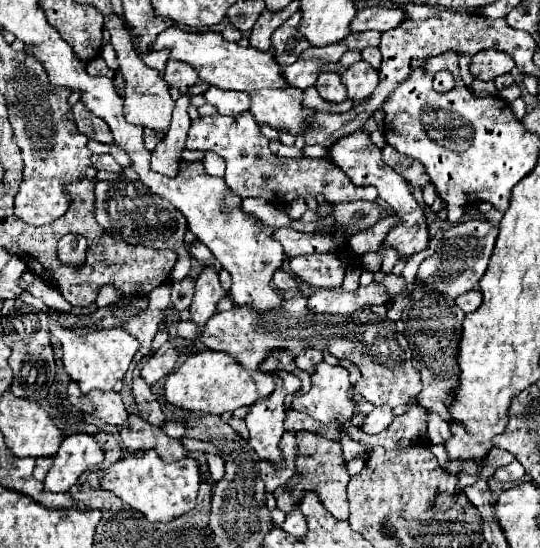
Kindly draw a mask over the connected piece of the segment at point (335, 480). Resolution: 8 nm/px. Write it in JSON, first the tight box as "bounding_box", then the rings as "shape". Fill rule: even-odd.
{"bounding_box":[273,431,349,521],"shape":[[[299,431],[295,433],[297,437],[297,461],[295,461],[295,473],[301,475],[301,479],[297,481],[297,485],[293,485],[291,489],[287,489],[287,485],[281,485],[273,491],[275,499],[277,499],[277,509],[281,509],[285,515],[289,515],[299,501],[305,497],[305,493],[313,491],[317,493],[319,501],[325,505],[325,509],[341,521],[349,519],[349,505],[347,505],[347,483],[349,483],[349,473],[345,469],[345,459],[343,459],[343,451],[341,445],[335,441],[329,441],[321,435],[309,433],[309,431]]]}

